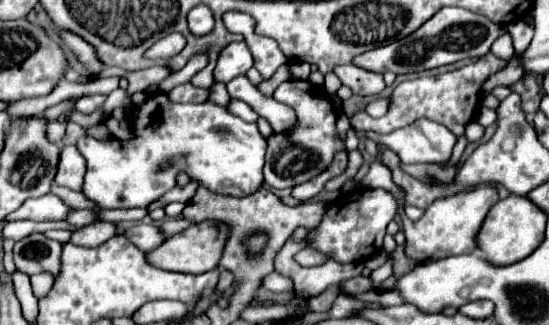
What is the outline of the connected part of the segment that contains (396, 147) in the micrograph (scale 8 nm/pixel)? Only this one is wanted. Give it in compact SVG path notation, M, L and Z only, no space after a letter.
M418 119L416 123L388 135L373 131L366 134L369 139L384 143L394 151L402 163L446 163L456 145L456 135L430 119Z

